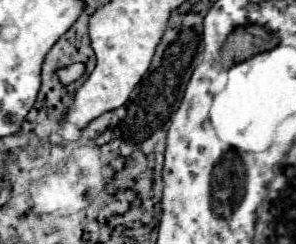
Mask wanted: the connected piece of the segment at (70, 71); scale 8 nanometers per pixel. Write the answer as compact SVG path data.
M70 63L70 65L62 67L62 69L58 69L56 75L58 75L58 79L60 79L62 85L70 85L76 79L80 79L84 75L84 71L86 71L86 65L84 63Z

